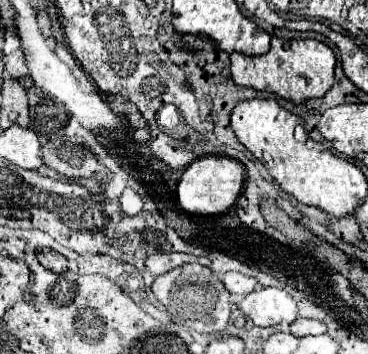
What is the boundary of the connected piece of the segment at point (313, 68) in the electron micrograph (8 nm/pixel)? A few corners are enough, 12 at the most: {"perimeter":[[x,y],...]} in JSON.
{"perimeter":[[272,36],[264,56],[230,54],[238,86],[300,104],[334,84],[334,52]]}

